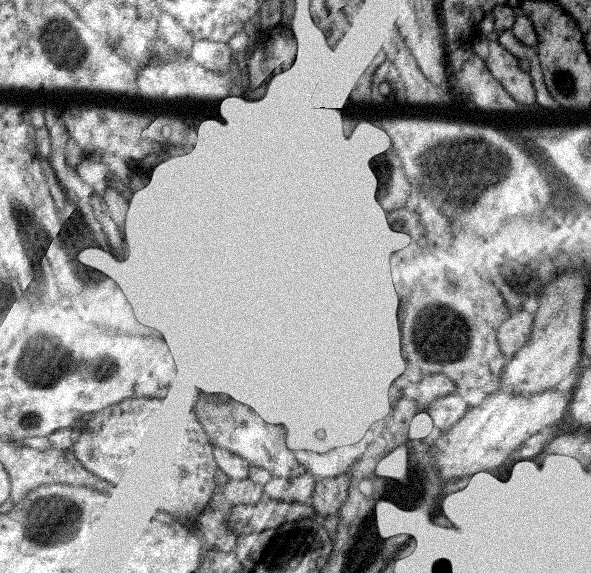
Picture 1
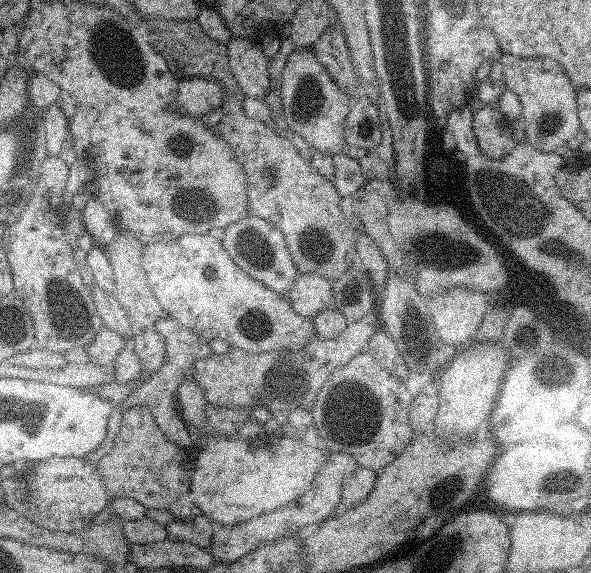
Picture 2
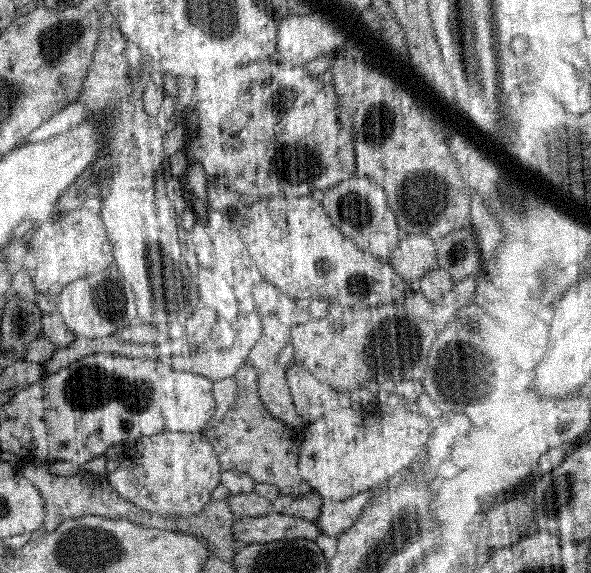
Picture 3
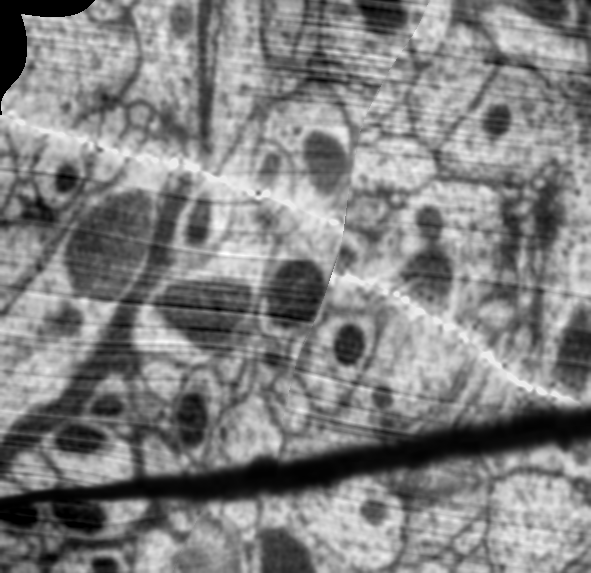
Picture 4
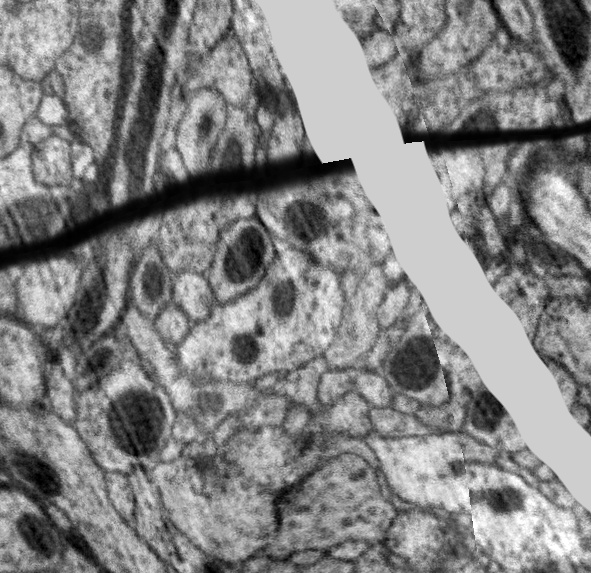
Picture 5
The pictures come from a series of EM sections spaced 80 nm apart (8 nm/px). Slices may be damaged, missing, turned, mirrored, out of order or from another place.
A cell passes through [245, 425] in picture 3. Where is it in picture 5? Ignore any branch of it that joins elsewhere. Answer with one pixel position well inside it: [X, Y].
[338, 504]

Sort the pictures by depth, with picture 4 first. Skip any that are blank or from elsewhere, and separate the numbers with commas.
4, 1, 3, 2, 5

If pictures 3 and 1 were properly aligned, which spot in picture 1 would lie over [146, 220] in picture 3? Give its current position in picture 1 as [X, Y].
[28, 212]

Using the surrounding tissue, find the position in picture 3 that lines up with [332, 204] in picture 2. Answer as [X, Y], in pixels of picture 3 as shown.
[442, 150]

